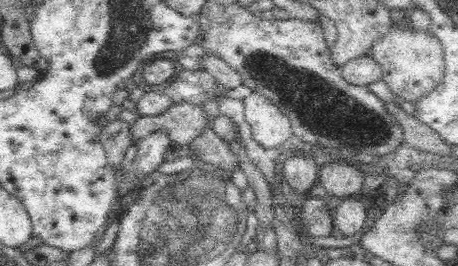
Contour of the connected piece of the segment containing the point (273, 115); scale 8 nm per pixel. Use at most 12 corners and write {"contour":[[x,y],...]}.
{"contour":[[260,92],[243,103],[252,139],[269,152],[293,135]]}

